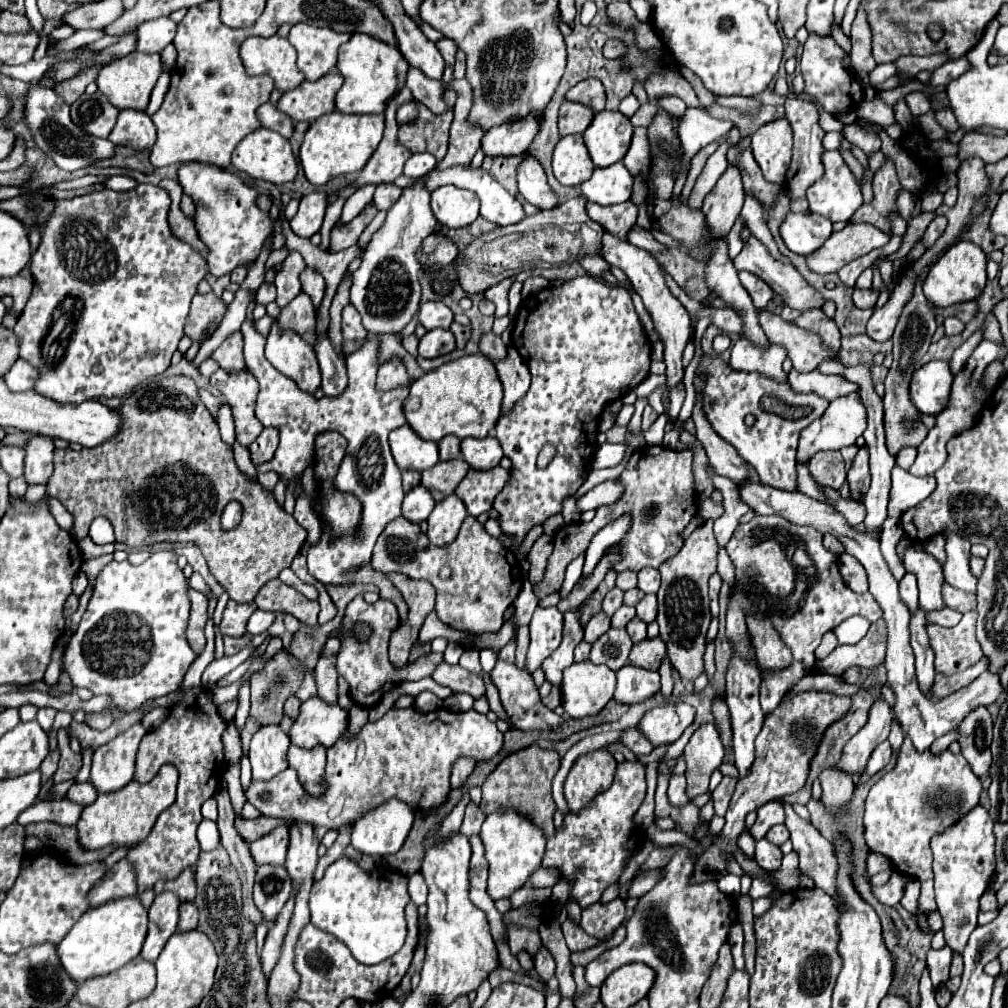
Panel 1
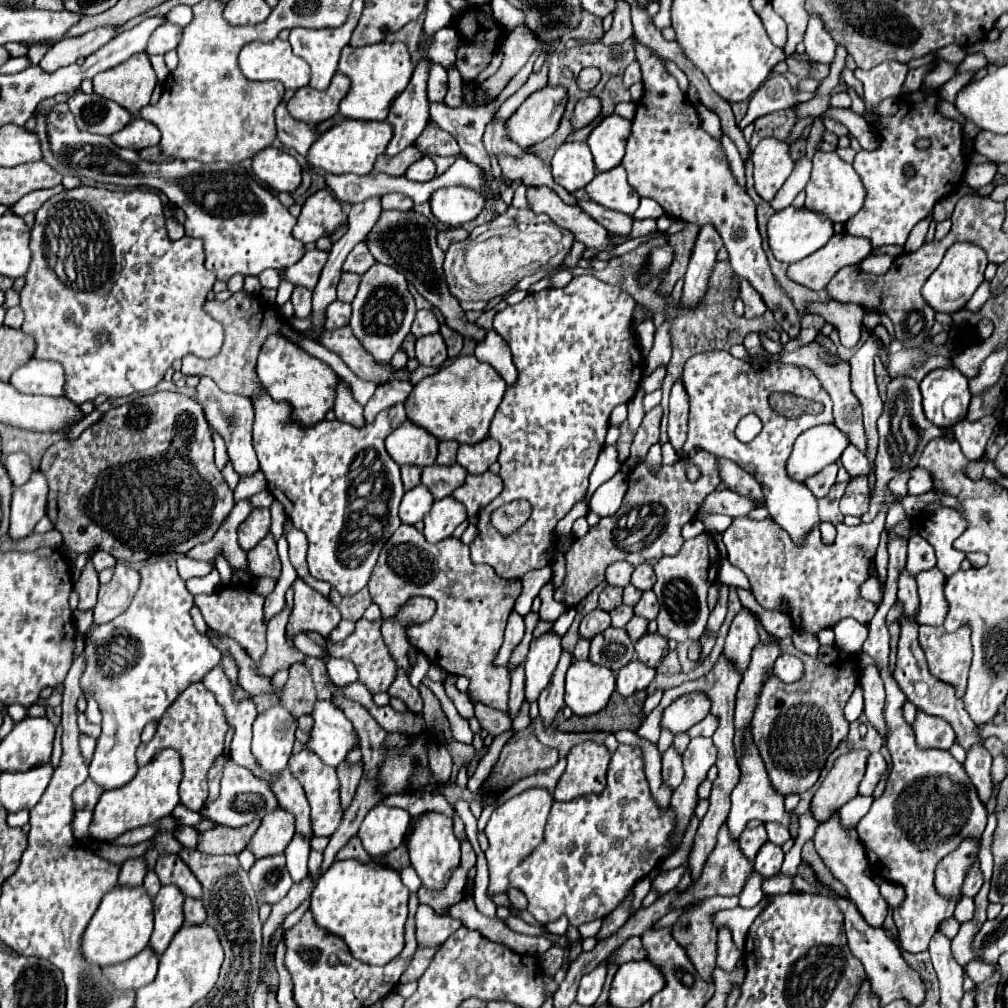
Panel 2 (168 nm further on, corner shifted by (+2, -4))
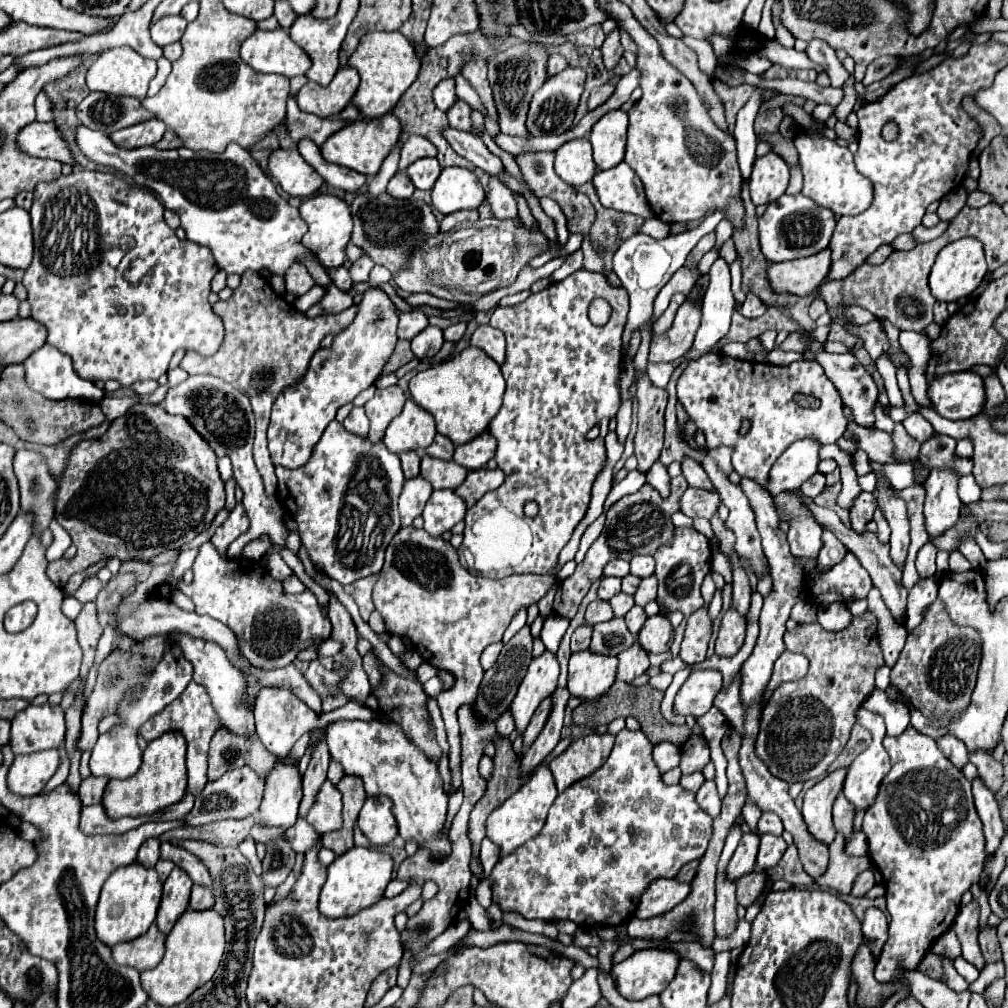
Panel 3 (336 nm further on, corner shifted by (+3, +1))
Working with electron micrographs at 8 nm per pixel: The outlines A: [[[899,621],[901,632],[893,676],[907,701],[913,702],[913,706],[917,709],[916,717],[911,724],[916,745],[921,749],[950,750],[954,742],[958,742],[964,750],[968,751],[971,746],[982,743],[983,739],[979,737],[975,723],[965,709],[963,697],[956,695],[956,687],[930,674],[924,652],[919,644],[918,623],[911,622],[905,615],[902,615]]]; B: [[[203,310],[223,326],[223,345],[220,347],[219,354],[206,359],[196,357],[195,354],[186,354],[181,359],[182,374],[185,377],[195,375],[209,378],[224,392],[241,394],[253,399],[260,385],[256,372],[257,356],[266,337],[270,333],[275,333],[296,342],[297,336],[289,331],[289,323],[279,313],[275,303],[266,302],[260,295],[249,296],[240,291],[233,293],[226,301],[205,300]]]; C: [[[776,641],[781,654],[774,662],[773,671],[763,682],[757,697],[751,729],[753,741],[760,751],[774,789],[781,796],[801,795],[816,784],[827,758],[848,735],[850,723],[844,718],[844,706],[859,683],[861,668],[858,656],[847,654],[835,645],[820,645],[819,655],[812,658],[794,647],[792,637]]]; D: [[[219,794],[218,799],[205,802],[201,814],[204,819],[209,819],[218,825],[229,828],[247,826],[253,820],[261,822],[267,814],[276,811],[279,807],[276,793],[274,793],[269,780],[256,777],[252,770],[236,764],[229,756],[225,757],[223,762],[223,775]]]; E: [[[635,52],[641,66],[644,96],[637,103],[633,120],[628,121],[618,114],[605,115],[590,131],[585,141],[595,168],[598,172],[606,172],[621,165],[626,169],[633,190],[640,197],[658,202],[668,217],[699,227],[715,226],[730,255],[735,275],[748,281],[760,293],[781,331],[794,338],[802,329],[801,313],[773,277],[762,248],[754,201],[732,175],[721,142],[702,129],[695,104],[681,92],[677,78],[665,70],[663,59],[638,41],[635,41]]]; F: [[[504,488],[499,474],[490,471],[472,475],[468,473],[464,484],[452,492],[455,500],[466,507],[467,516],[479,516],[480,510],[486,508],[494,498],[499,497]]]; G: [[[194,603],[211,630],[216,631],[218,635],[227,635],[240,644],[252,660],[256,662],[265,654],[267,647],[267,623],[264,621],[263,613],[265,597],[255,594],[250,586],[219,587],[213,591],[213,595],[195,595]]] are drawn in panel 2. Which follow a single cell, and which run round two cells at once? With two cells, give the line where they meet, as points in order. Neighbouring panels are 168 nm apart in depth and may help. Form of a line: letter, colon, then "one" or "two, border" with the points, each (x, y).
A: two, border (917, 709), (920, 708), (926, 713), (943, 717), (951, 726), (956, 741)
B: one
C: two, border (781, 653), (795, 655), (802, 662), (802, 676), (793, 682), (785, 682), (771, 672)
D: one
E: two, border (631, 121), (630, 132), (626, 140), (621, 164)
F: one
G: one

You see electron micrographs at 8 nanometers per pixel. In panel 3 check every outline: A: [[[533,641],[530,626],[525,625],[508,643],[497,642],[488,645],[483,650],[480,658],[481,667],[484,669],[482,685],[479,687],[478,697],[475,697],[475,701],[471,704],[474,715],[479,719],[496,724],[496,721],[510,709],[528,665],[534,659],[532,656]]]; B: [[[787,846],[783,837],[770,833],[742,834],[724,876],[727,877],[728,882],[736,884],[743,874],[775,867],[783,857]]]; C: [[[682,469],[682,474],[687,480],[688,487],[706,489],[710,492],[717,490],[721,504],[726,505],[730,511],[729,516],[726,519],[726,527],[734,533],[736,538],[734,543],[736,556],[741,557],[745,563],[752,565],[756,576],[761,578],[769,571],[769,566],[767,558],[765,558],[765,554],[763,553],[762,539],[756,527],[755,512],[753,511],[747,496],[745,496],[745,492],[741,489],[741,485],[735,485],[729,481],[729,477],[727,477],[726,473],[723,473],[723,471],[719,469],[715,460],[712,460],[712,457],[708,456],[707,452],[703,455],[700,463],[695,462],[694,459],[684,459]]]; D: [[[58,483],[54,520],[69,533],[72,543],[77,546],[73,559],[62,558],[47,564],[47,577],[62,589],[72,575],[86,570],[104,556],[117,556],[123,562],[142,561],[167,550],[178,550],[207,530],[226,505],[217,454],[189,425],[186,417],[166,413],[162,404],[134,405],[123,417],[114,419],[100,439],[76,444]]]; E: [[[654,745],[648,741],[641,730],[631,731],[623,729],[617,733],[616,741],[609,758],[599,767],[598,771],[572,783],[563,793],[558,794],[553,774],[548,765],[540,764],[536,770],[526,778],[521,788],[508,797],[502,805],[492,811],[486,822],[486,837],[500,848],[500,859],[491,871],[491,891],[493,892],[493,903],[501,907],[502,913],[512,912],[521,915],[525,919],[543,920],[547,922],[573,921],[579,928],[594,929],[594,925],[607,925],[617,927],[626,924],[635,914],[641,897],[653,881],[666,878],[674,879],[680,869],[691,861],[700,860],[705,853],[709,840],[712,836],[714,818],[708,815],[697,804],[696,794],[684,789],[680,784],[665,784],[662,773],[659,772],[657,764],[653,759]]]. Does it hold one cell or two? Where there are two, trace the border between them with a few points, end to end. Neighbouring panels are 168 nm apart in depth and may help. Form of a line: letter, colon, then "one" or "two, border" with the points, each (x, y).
A: two, border (503, 643), (495, 662), (484, 671)
B: two, border (760, 834), (755, 858), (756, 869)
C: two, border (700, 462), (707, 476), (714, 489)
D: one
E: two, border (558, 794), (548, 808), (545, 822), (538, 833), (501, 857)

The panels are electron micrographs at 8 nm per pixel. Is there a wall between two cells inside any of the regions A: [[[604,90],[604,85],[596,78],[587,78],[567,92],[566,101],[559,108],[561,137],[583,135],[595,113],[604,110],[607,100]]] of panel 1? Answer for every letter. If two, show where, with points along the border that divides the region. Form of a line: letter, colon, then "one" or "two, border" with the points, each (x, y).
A: two, border (566, 101), (571, 100), (588, 104), (594, 113)

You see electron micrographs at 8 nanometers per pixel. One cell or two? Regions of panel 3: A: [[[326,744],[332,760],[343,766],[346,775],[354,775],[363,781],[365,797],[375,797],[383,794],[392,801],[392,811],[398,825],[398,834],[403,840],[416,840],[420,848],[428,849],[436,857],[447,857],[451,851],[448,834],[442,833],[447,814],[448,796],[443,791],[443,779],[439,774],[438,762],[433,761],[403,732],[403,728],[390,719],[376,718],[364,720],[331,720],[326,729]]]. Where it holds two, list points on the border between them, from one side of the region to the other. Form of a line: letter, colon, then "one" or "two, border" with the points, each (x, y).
A: one

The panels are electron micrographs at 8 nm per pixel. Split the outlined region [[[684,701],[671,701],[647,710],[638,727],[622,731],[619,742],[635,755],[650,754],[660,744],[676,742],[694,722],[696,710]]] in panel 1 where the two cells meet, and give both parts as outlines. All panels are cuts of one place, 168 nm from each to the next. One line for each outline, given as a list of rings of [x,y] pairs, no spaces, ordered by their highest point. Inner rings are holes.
[[[671,701],[647,710],[640,719],[638,729],[651,745],[676,742],[690,724],[694,722],[696,710],[684,701]]]
[[[638,727],[622,731],[619,742],[622,742],[622,744],[635,755],[648,755],[655,748],[654,745],[651,745],[650,740],[646,738],[646,735],[639,731]]]

